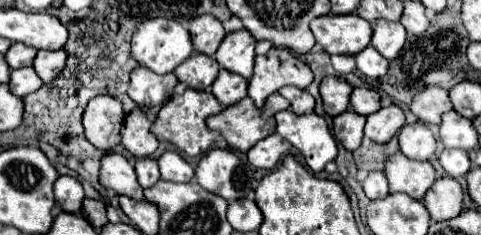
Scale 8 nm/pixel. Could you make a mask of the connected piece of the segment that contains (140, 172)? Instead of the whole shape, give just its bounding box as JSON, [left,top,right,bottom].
[135,159,159,189]

